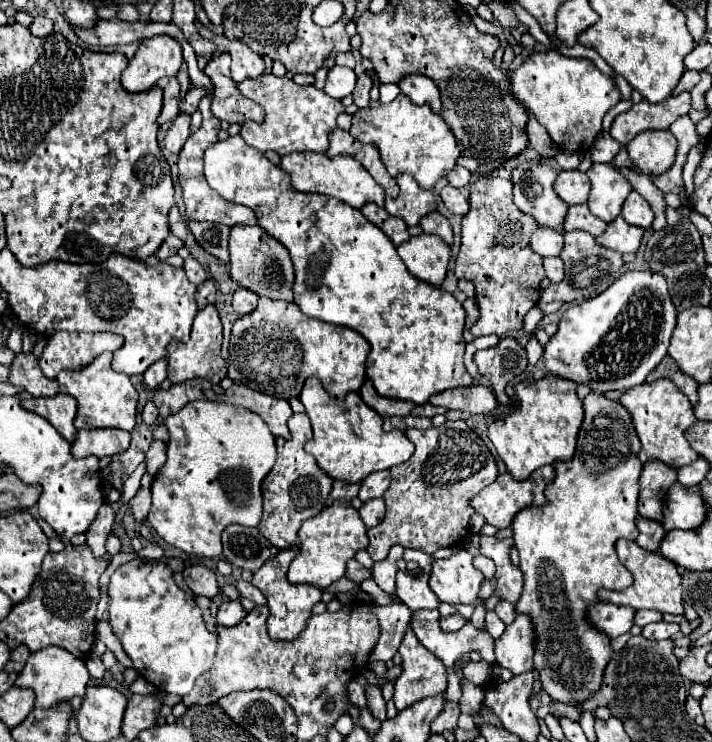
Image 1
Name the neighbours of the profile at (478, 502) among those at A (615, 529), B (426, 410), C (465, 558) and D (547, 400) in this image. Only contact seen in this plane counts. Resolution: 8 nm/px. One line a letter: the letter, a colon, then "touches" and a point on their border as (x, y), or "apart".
A: touches (544, 495)
B: apart
C: apart
D: touches (529, 475)

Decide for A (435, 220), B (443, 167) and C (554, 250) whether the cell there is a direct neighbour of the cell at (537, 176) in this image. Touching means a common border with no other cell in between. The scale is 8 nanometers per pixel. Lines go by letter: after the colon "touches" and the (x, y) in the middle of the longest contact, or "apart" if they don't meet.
A: apart
B: apart
C: touches (550, 228)

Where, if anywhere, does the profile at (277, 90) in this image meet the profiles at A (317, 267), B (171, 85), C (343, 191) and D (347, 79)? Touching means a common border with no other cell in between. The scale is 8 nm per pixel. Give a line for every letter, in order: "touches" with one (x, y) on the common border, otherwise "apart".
A: touches (249, 145)
B: apart
C: touches (304, 151)
D: touches (330, 96)

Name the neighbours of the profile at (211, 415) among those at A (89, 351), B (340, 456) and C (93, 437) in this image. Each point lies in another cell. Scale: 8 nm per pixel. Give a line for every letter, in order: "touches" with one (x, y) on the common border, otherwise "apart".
A: apart
B: apart
C: apart

